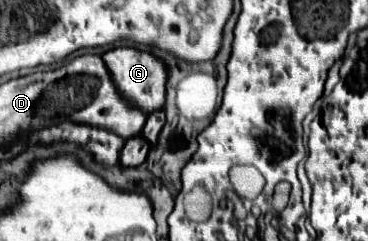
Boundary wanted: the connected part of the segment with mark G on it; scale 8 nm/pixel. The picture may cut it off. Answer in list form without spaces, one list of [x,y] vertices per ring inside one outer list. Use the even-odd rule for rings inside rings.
[[[116,47],[110,49],[102,55],[102,59],[106,61],[106,67],[112,75],[112,81],[116,83],[118,91],[134,105],[144,109],[146,113],[158,111],[164,107],[164,95],[166,95],[166,81],[168,81],[168,69],[166,65],[152,53],[148,51],[140,51],[134,47]]]

